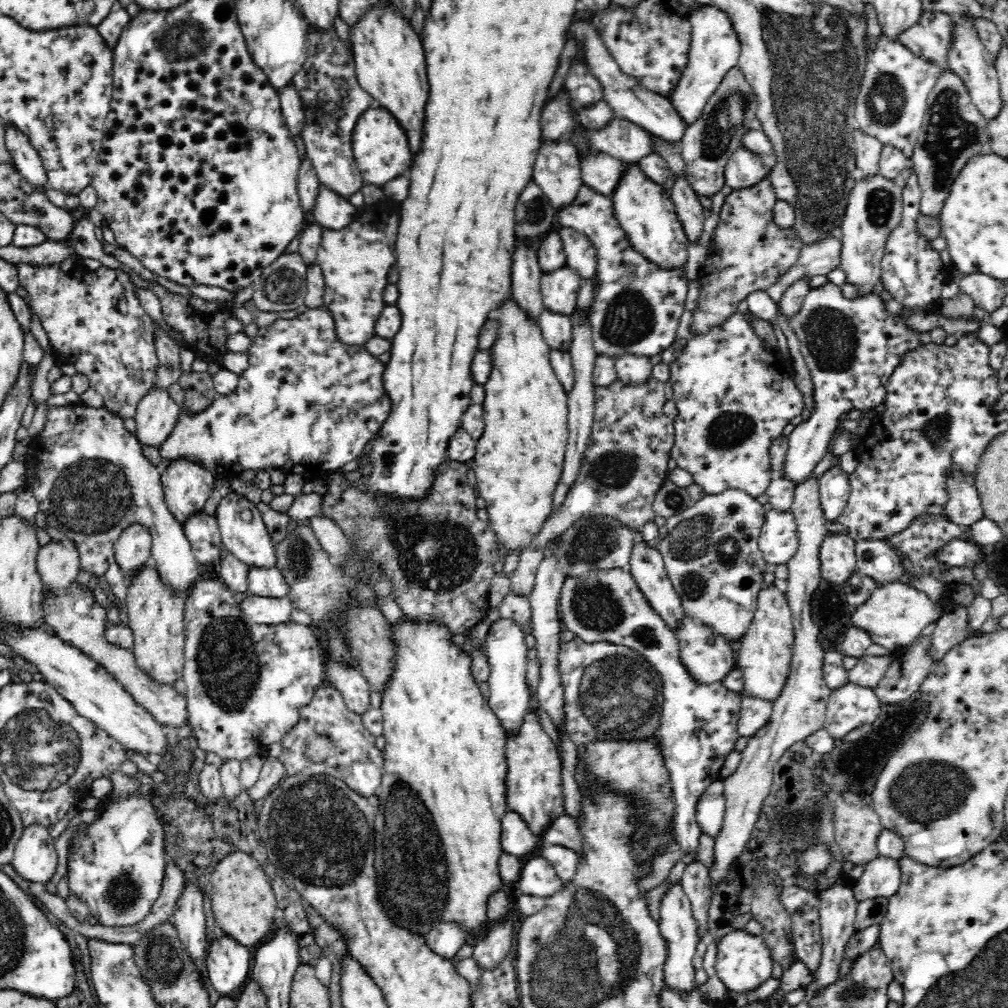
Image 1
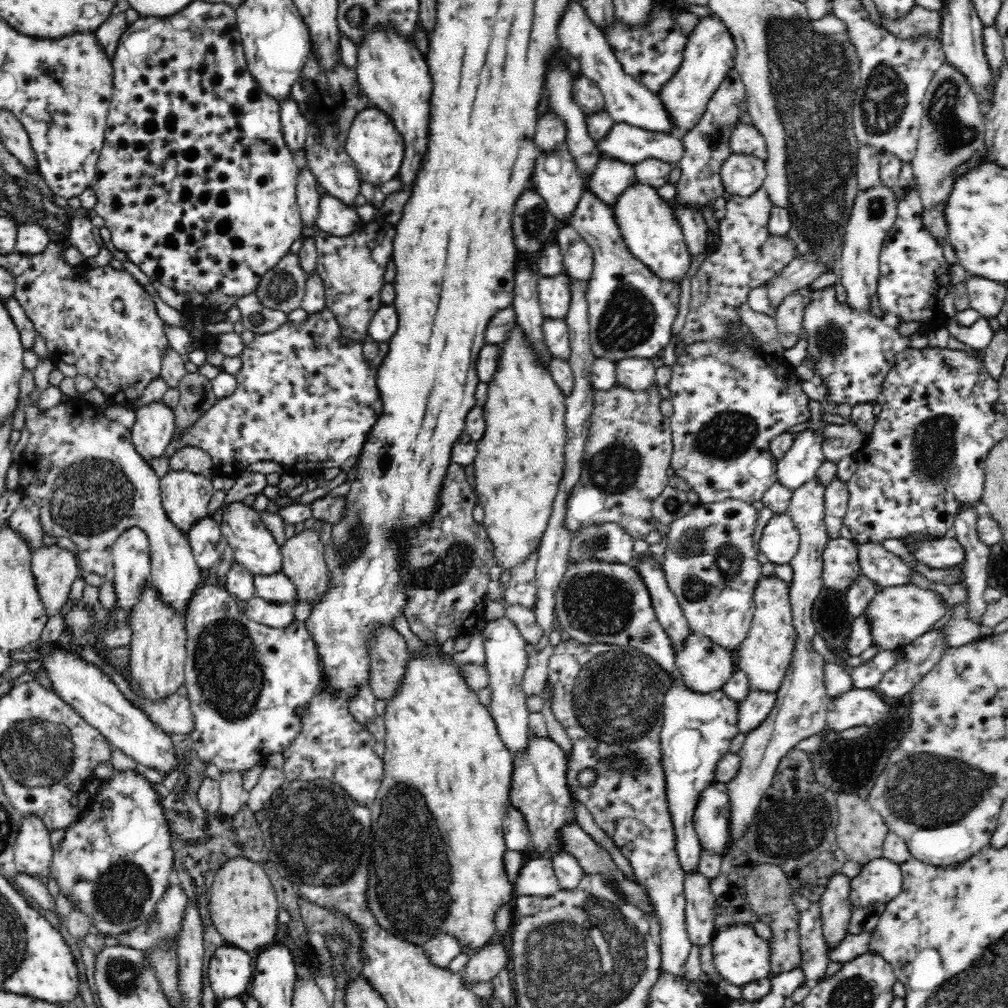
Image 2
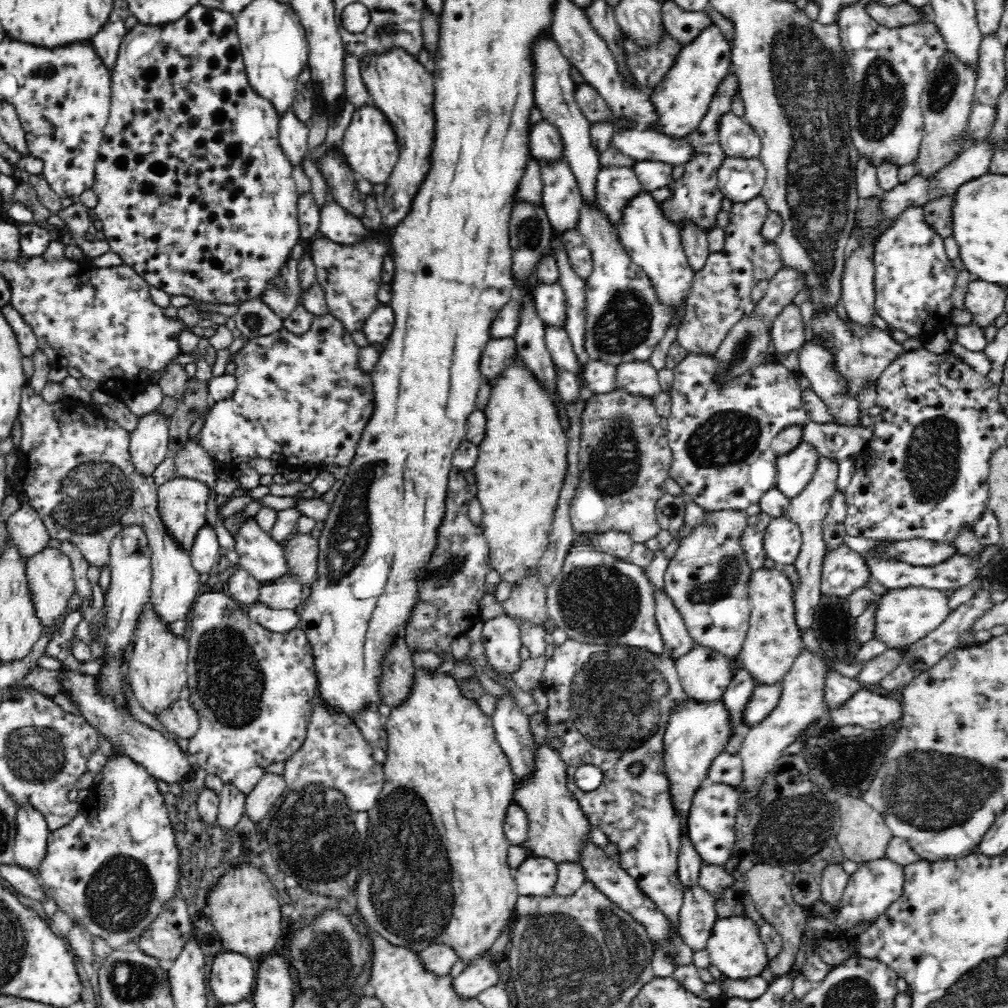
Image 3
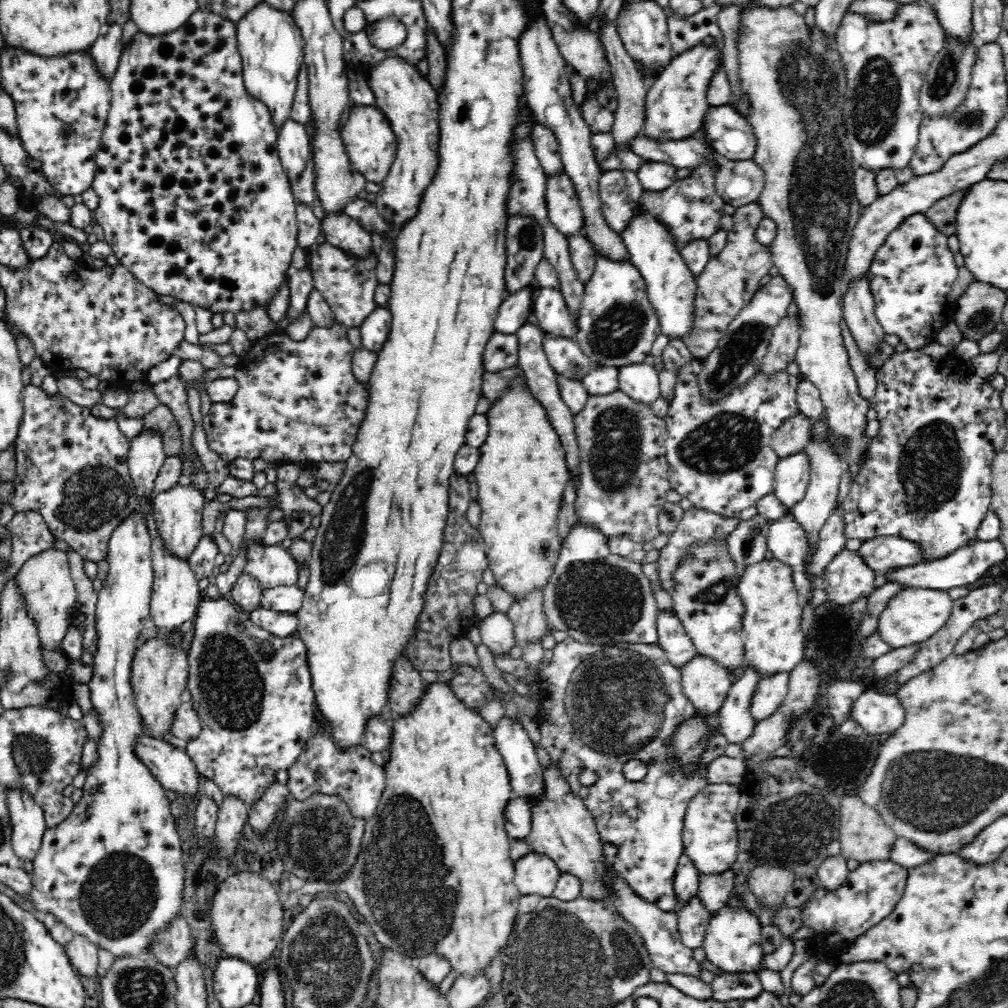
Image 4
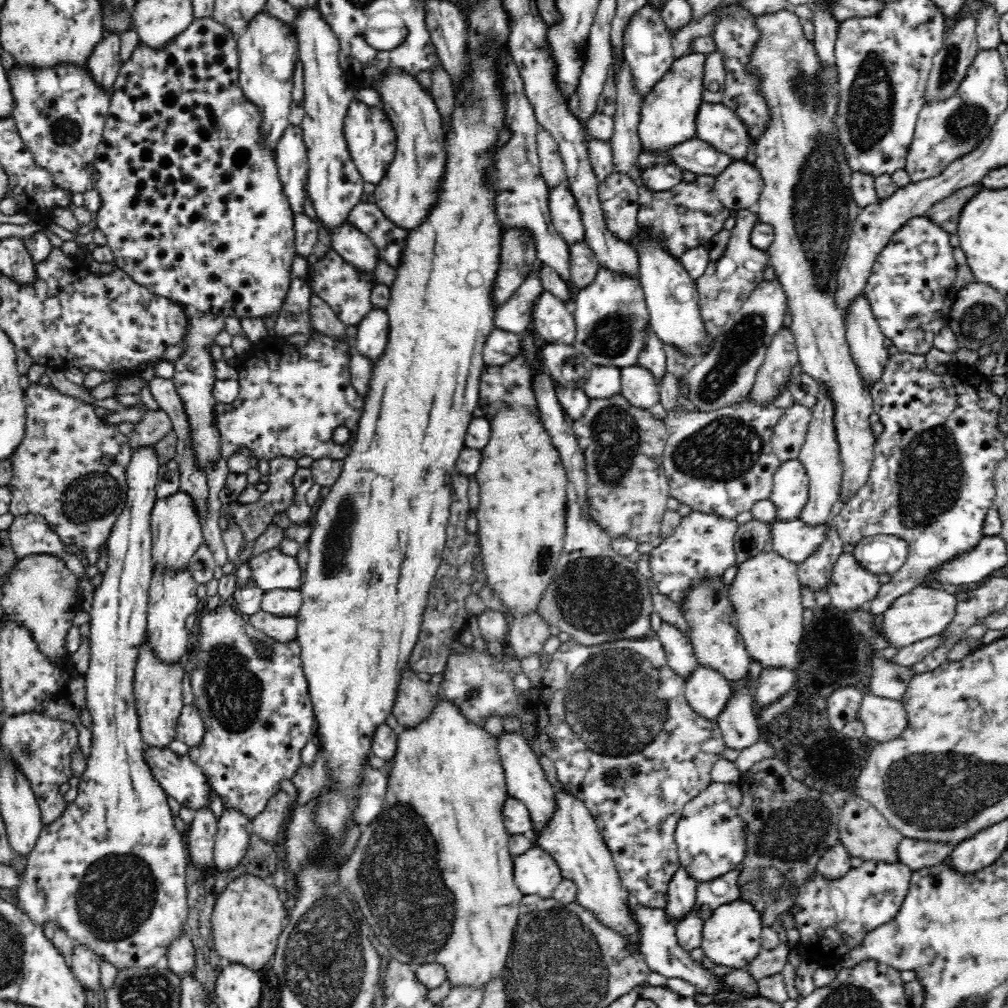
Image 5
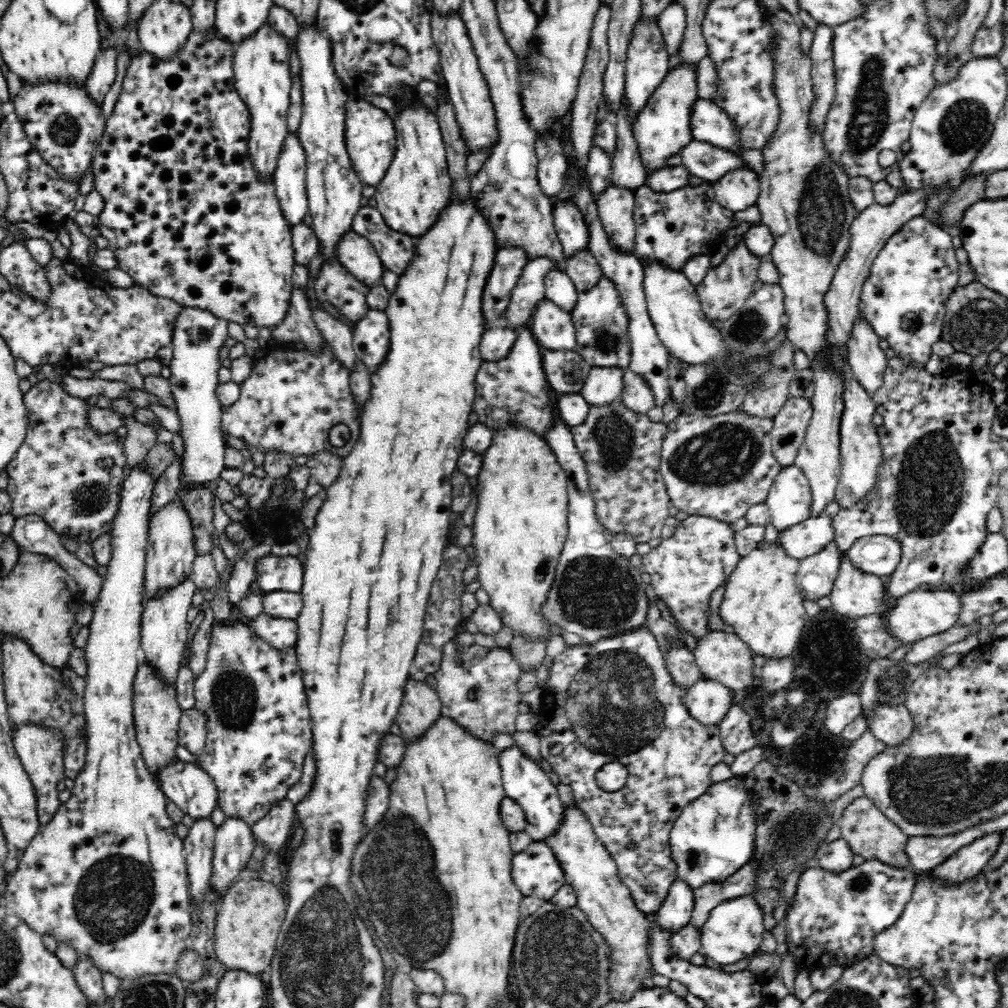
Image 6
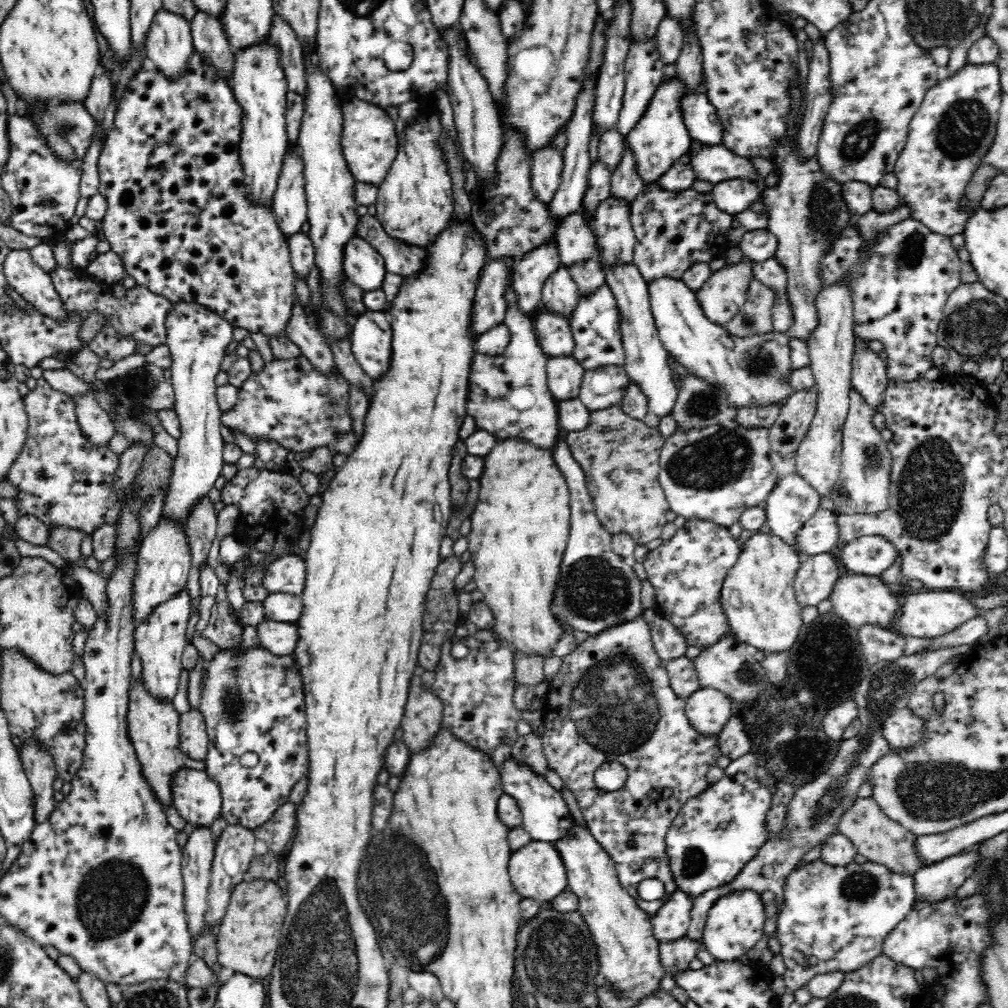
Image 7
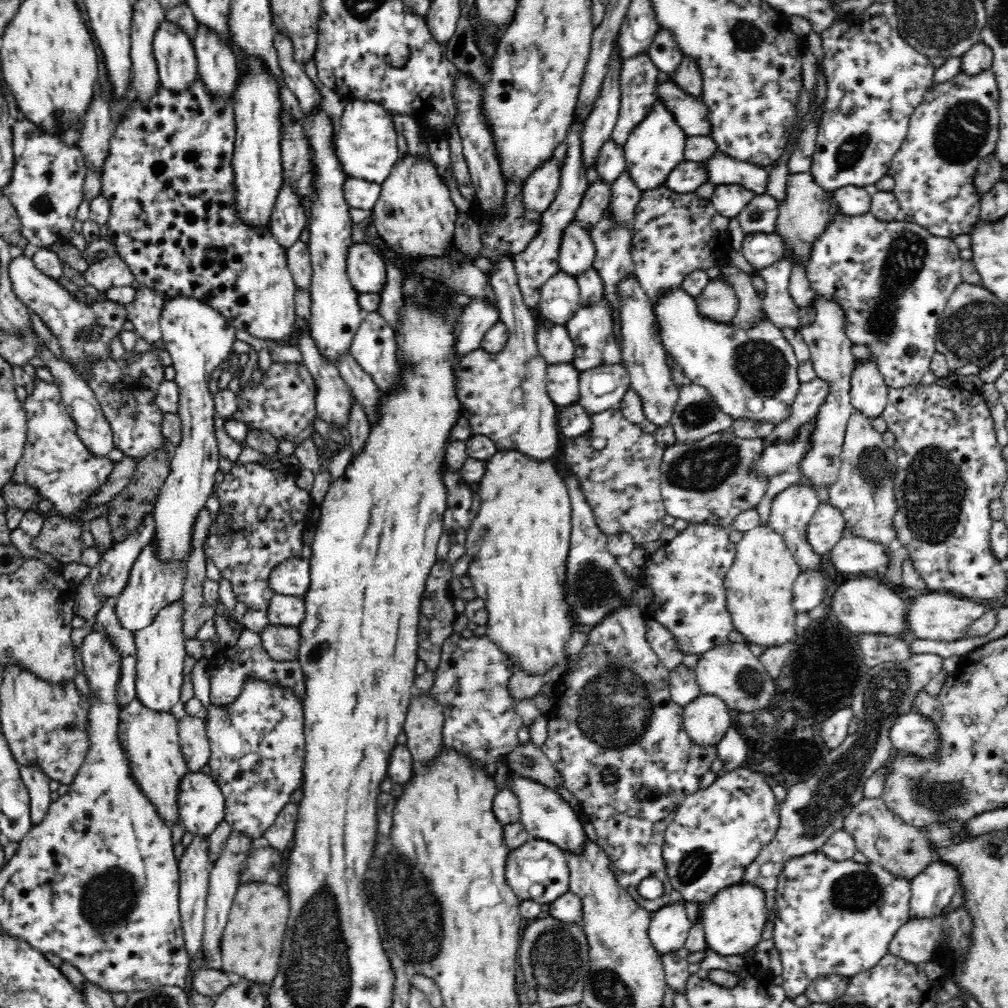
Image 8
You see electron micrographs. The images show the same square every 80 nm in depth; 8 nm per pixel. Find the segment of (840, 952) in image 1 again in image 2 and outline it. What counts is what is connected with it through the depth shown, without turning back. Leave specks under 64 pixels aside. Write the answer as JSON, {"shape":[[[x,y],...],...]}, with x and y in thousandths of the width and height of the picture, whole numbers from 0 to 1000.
{"shape":[[[833,865],[821,869],[819,881],[813,893],[816,915],[816,929],[822,938],[831,937],[839,929],[839,919],[844,912],[843,885],[844,871]]]}

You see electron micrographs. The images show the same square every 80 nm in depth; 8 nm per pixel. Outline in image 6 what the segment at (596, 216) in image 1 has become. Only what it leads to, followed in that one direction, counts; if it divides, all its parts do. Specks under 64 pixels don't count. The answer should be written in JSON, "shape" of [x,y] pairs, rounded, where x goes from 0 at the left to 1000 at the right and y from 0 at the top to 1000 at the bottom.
{"shape":[[[597,276],[588,287],[573,293],[570,305],[566,308],[570,325],[570,348],[586,364],[615,364],[621,366],[625,359],[625,337],[623,334],[623,314],[617,305],[617,297],[609,287],[609,281]]]}

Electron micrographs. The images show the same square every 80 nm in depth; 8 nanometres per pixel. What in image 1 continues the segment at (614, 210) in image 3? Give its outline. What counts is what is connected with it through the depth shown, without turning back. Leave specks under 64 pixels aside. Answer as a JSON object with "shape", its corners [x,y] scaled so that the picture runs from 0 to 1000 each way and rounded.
{"shape":[[[591,149],[576,157],[576,176],[579,184],[602,196],[609,192],[621,168],[621,161]]]}

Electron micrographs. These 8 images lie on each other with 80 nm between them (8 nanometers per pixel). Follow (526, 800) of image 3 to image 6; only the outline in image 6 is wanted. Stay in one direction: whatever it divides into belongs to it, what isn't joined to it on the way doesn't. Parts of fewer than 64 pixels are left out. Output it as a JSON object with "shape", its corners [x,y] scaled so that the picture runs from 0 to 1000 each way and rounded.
{"shape":[[[562,801],[562,815],[552,827],[543,831],[546,839],[558,858],[561,877],[565,878],[572,889],[571,899],[581,908],[585,917],[603,938],[605,960],[603,960],[603,987],[605,993],[625,992],[635,981],[643,980],[650,967],[645,954],[646,911],[637,905],[628,894],[625,884],[612,866],[612,857],[593,832],[586,816],[571,801]]]}

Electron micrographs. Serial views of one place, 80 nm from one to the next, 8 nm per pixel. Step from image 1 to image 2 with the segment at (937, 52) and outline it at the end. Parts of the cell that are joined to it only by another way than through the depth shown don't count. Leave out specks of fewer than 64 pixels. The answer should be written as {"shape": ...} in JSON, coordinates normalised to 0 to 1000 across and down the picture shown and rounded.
{"shape":[[[907,5],[899,14],[891,18],[880,18],[878,14],[870,12],[874,26],[891,38],[905,38],[909,34],[922,34],[924,38],[933,36],[933,13],[927,10]]]}

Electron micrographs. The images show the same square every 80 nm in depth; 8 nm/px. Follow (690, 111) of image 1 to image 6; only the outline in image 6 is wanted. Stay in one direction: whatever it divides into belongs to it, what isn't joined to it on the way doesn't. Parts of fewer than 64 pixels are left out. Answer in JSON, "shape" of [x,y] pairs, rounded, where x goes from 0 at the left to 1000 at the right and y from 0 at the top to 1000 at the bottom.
{"shape":[[[679,63],[664,70],[630,117],[627,134],[633,144],[641,175],[661,166],[663,157],[673,153],[688,139],[685,129],[685,105],[688,97],[692,97],[690,76],[691,67]]]}

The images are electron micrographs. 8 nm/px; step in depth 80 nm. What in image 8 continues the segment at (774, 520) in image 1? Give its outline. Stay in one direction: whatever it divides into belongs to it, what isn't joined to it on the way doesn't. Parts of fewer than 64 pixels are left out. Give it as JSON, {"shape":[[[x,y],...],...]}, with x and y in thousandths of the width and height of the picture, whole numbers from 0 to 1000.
{"shape":[[[813,498],[801,524],[801,535],[808,548],[817,550],[836,533],[838,514],[830,502]]]}

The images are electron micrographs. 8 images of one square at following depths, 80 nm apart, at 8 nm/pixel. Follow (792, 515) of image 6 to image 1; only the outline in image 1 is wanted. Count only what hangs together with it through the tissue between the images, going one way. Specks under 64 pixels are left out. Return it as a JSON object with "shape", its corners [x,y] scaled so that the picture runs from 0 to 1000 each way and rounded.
{"shape":[[[818,281],[804,287],[796,306],[785,317],[785,325],[792,337],[794,347],[807,379],[810,406],[805,414],[790,422],[780,433],[783,443],[776,460],[777,473],[788,482],[807,472],[821,442],[825,429],[832,424],[831,417],[837,409],[847,405],[867,406],[879,393],[879,379],[887,365],[893,361],[899,347],[912,345],[912,330],[899,324],[901,312],[881,310],[876,292],[863,291],[858,295],[839,297],[833,285]]]}

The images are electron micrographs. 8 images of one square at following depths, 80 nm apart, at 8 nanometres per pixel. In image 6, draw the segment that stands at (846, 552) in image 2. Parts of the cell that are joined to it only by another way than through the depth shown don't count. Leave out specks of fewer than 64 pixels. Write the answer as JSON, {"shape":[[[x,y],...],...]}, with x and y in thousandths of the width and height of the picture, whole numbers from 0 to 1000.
{"shape":[[[835,551],[833,565],[822,592],[829,608],[849,615],[859,610],[879,614],[887,596],[878,591],[878,580],[872,571],[859,569]]]}

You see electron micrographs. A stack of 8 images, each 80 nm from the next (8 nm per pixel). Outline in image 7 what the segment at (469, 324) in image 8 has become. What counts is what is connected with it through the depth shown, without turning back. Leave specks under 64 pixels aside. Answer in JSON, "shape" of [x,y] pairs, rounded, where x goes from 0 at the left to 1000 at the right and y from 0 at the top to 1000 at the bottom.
{"shape":[[[507,256],[484,260],[478,268],[476,280],[472,283],[468,310],[466,310],[466,328],[464,335],[474,337],[478,331],[495,321],[499,321],[500,288],[507,280]]]}

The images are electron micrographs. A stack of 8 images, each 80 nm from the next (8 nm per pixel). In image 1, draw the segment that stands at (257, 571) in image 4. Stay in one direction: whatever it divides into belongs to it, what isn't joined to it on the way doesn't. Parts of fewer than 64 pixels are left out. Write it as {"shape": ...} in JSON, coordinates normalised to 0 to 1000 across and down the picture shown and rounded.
{"shape":[[[229,487],[218,498],[213,515],[215,516],[220,538],[232,553],[249,563],[272,563],[275,562],[274,540],[265,527],[256,503],[238,489]]]}

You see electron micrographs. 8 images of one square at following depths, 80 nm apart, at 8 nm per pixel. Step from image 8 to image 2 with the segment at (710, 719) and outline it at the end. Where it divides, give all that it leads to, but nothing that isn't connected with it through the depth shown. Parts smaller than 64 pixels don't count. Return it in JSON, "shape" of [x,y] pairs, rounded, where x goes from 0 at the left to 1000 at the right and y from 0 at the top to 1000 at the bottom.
{"shape":[[[685,628],[680,635],[679,643],[670,648],[669,660],[678,681],[686,687],[704,688],[717,685],[718,679],[726,673],[730,662],[729,649],[720,646],[702,634],[702,632],[690,631]]]}

